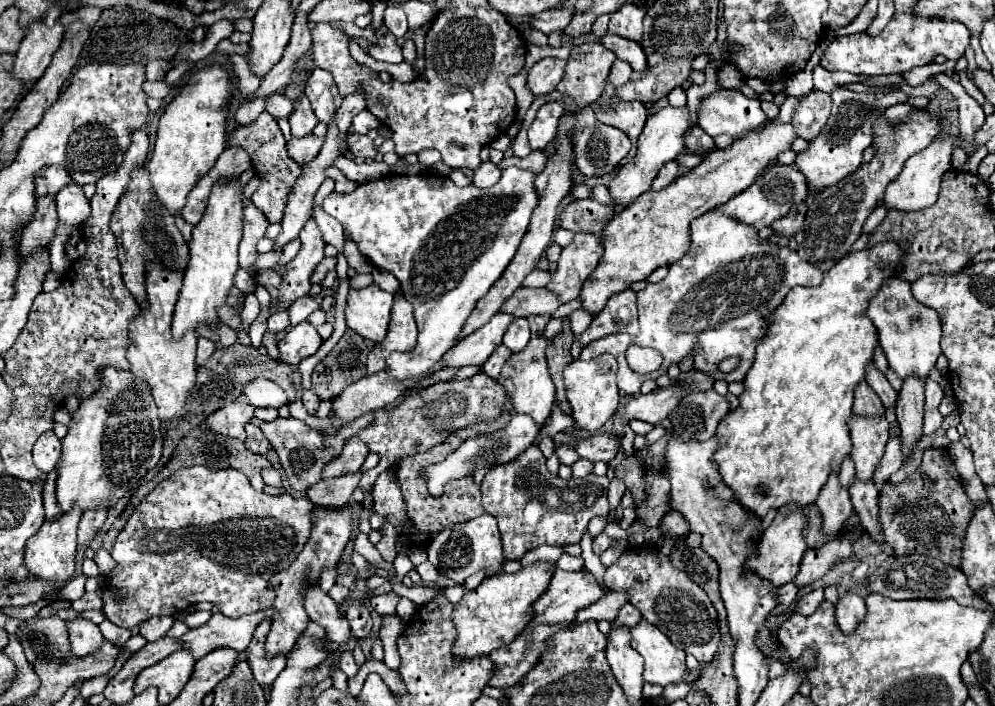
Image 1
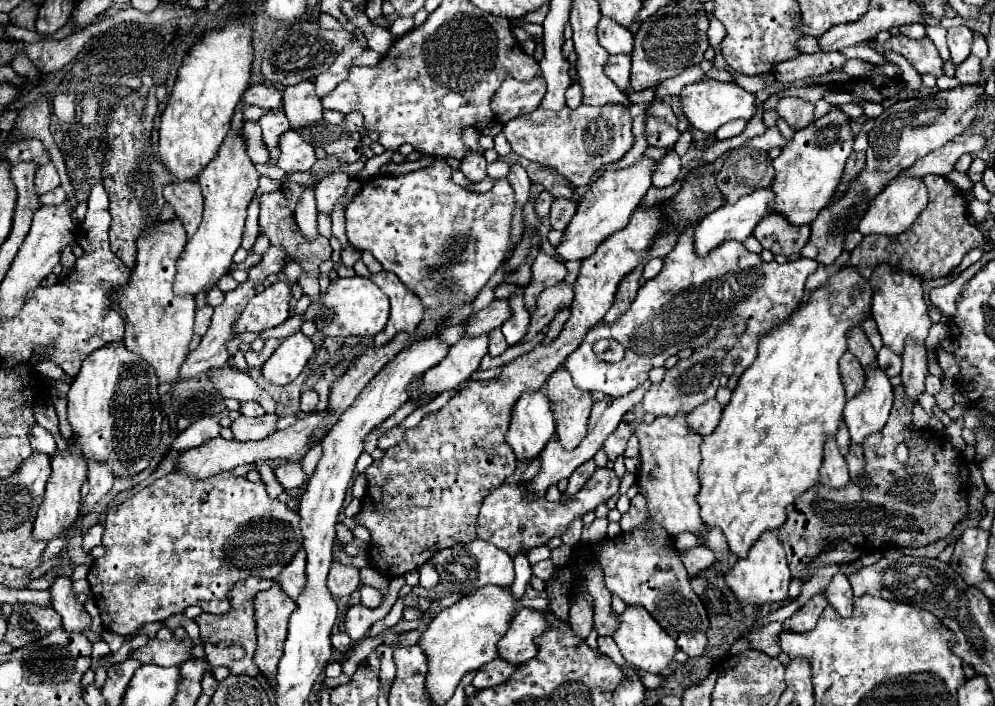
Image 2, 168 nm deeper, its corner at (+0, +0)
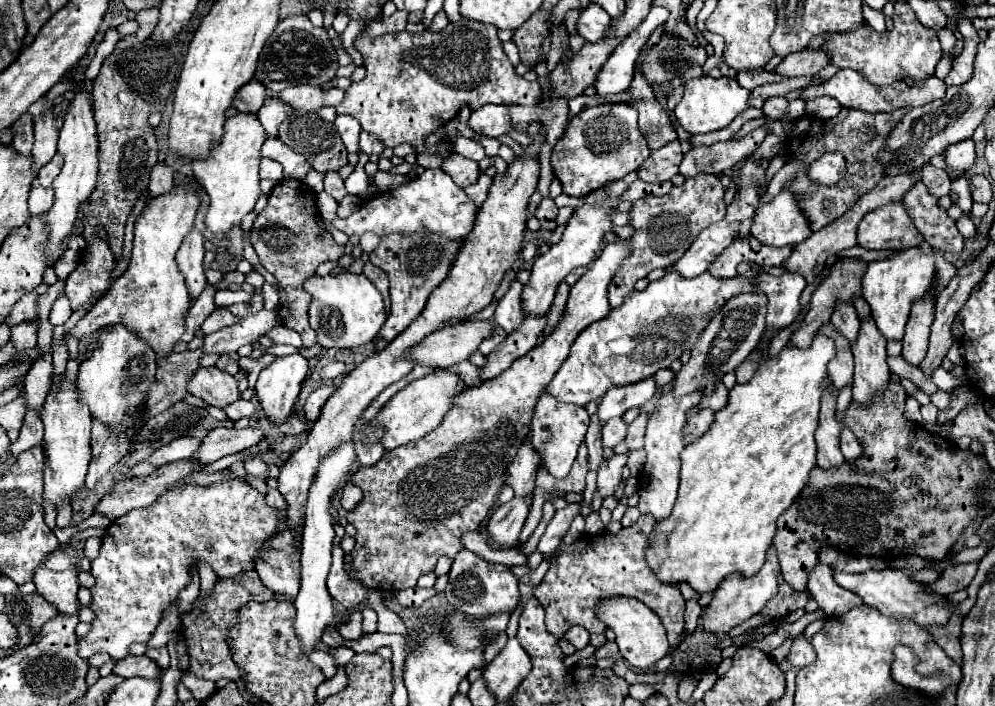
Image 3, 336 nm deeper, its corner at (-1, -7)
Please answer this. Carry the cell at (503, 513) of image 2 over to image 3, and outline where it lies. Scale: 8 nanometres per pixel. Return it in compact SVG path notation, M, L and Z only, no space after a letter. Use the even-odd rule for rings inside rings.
M621 441L613 449L613 457L609 461L603 461L599 465L599 475L597 475L597 489L601 491L601 497L613 495L615 487L621 483L621 469L627 465L627 445Z

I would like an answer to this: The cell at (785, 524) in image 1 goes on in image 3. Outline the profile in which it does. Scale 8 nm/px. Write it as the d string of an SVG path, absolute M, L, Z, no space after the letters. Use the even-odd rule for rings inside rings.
M771 545L767 551L767 561L763 565L763 569L755 575L755 577L741 577L741 575L727 575L719 587L713 593L711 603L701 611L699 617L699 625L707 631L707 633L715 633L715 635L727 635L735 625L739 625L741 621L757 615L763 605L777 593L777 569L779 569L779 561L777 561L777 551Z

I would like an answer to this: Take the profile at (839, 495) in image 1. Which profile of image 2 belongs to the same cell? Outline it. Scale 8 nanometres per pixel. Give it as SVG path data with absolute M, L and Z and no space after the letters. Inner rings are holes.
M830 438L830 442L826 442L826 454L824 454L822 470L820 470L820 482L828 488L842 488L850 482L846 460L838 452L834 438Z

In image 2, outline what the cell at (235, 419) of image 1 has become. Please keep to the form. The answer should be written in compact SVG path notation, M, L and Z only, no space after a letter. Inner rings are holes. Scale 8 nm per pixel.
M208 416L198 422L194 422L190 428L186 428L170 446L170 450L188 450L204 444L210 438L218 438L222 432L218 416Z

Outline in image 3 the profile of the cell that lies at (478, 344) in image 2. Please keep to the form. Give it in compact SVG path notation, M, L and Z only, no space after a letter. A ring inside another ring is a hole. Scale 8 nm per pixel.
M439 371L439 373L431 373L427 377L421 377L413 383L409 383L405 389L401 389L399 393L395 393L385 407L369 421L371 427L375 429L383 429L381 435L381 445L385 451L393 451L395 447L413 443L417 439L421 439L423 435L427 435L429 431L433 431L441 419L445 417L445 413L451 409L451 401L465 389L463 381L447 371Z

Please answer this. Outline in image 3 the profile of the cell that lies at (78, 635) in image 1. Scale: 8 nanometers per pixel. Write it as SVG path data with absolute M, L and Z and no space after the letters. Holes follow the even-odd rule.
M65 543L49 553L47 561L43 561L33 573L37 591L61 613L77 613L77 563L77 549L71 543Z

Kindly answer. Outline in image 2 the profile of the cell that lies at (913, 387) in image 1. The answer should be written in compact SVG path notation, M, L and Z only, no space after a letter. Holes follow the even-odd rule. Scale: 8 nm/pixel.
M906 346L906 354L902 354L902 386L906 396L912 402L918 402L918 396L924 392L924 380L928 376L926 348L924 346Z

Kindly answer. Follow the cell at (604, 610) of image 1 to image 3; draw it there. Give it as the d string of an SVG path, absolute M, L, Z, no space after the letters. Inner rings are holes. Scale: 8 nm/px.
M571 627L567 633L565 633L565 639L575 647L575 649L583 649L583 647L587 647L589 645L589 633L587 633L587 629L583 629L583 627Z

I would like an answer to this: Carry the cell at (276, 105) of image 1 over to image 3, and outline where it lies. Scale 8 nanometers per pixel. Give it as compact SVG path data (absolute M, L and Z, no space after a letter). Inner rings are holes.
M251 79L237 91L237 95L233 99L233 107L243 113L257 113L259 107L263 105L265 97L267 97L267 89L263 89L263 85L259 85L259 81Z

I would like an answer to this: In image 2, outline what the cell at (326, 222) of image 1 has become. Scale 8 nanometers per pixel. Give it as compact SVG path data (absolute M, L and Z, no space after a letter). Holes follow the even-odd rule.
M338 172L332 174L330 178L322 178L322 182L318 182L318 186L314 188L316 192L316 206L324 216L332 214L334 204L340 200L340 196L344 194L346 186L348 186L348 174Z

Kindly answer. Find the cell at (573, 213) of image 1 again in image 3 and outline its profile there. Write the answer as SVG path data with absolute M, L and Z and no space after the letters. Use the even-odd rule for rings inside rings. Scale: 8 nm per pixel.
M543 197L543 201L539 203L539 207L535 209L535 217L541 221L541 223L545 223L545 221L551 221L551 231L557 227L555 225L555 217L557 217L557 205L553 203L553 199L549 199L549 197Z

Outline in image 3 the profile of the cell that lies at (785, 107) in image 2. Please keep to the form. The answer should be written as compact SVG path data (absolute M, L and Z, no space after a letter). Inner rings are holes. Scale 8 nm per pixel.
M769 97L765 103L763 103L763 113L771 119L779 119L787 113L787 99L785 97Z

